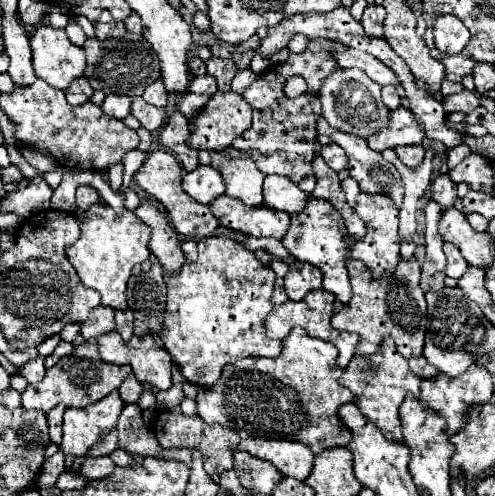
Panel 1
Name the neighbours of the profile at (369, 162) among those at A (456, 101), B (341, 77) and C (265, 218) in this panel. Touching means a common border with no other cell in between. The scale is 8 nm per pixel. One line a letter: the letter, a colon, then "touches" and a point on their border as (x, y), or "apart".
A: apart
B: touches (341, 129)
C: apart

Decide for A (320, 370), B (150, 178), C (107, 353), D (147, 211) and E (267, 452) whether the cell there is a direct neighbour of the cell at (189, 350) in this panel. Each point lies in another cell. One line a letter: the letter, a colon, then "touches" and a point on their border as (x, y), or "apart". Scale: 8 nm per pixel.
A: touches (243, 358)
B: touches (204, 237)
C: touches (167, 350)
D: touches (175, 273)
E: apart

